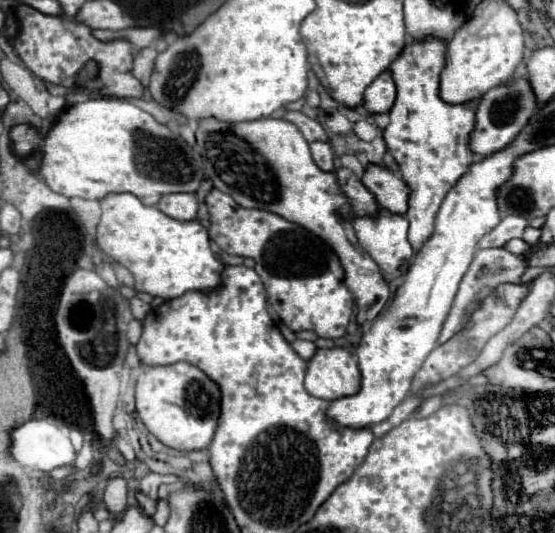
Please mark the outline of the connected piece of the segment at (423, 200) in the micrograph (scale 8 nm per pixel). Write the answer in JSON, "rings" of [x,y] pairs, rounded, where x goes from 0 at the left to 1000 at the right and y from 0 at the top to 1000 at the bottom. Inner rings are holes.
{"rings":[[[768,66],[757,77],[735,81],[724,99],[706,114],[703,137],[714,156],[714,189],[703,205],[703,235],[692,242],[692,268],[714,306],[724,317],[724,332],[742,355],[739,362],[739,388],[735,388],[735,415],[739,415],[739,456],[746,471],[757,467],[757,460],[778,441],[782,430],[782,407],[804,370],[804,362],[825,343],[825,336],[847,317],[854,306],[854,287],[847,280],[847,253],[854,246],[858,231],[858,193],[840,189],[825,197],[811,197],[793,182],[793,137],[804,126],[804,73]]]}

